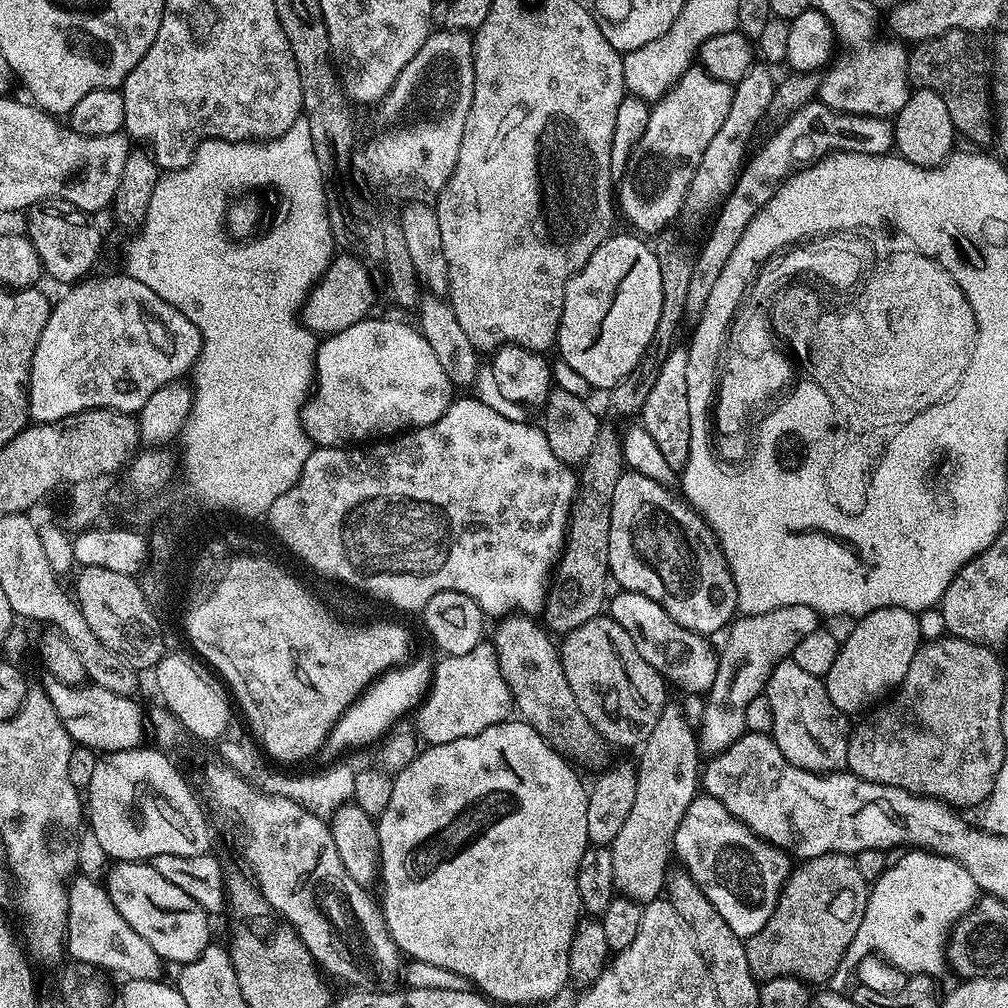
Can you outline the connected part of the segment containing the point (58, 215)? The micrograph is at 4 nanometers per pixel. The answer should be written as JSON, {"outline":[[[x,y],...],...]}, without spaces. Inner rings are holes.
{"outline":[[[57,199],[39,201],[28,208],[28,229],[26,235],[32,241],[34,250],[40,259],[40,267],[64,286],[80,282],[100,256],[100,232],[91,224],[89,213],[81,212],[70,202]]]}

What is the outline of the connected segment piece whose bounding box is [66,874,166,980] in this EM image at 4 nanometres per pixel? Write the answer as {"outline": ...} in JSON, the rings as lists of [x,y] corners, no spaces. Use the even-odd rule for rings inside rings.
{"outline":[[[77,875],[67,885],[68,892],[68,926],[66,929],[66,952],[73,961],[93,964],[105,973],[121,972],[124,978],[161,979],[160,971],[166,968],[160,955],[118,914],[114,902],[110,902],[108,889],[103,883]]]}

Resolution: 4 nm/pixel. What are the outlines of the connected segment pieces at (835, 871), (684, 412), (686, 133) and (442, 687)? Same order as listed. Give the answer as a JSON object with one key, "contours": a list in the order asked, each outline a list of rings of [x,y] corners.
{"contours":[[[[831,852],[797,863],[789,871],[788,881],[766,926],[762,926],[758,934],[747,937],[744,946],[746,962],[750,962],[750,970],[756,975],[757,981],[772,980],[775,976],[797,976],[812,986],[823,980],[824,983],[831,981],[850,942],[854,942],[854,934],[858,934],[858,926],[862,926],[869,891],[870,885],[864,881],[862,874],[858,874],[858,866],[851,855]]],[[[674,346],[670,354],[666,354],[666,362],[662,362],[662,370],[658,370],[658,379],[638,413],[639,423],[644,425],[646,434],[654,438],[662,458],[677,470],[683,470],[690,456],[691,418],[690,398],[686,398],[686,366],[690,366],[687,347]]],[[[690,66],[679,78],[676,79],[676,83],[673,84],[659,100],[651,105],[648,113],[648,121],[646,122],[646,130],[642,130],[642,136],[638,138],[634,147],[630,150],[624,171],[619,173],[618,176],[618,212],[619,215],[621,212],[621,214],[637,228],[633,228],[637,233],[645,234],[644,232],[649,232],[649,234],[655,234],[660,232],[663,228],[669,227],[669,225],[675,221],[672,219],[674,219],[680,211],[685,211],[688,191],[690,190],[690,182],[694,178],[694,174],[702,162],[702,154],[706,154],[706,146],[710,146],[710,142],[714,139],[714,134],[718,134],[718,130],[722,130],[722,122],[726,122],[726,114],[730,114],[732,89],[733,85],[714,78],[709,75],[708,72],[705,72],[703,68],[699,66]]],[[[482,642],[478,646],[474,646],[474,650],[470,650],[470,654],[444,656],[435,661],[428,695],[420,701],[420,707],[414,712],[414,717],[416,716],[414,732],[425,745],[454,742],[454,738],[466,738],[495,724],[503,724],[505,720],[509,719],[513,708],[512,695],[502,678],[496,650],[491,643]]]]}

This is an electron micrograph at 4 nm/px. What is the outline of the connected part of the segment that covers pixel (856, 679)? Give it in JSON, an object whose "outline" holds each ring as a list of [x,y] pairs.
{"outline":[[[904,607],[879,608],[859,617],[855,624],[824,677],[830,700],[847,716],[871,709],[899,688],[922,643],[919,617]]]}

